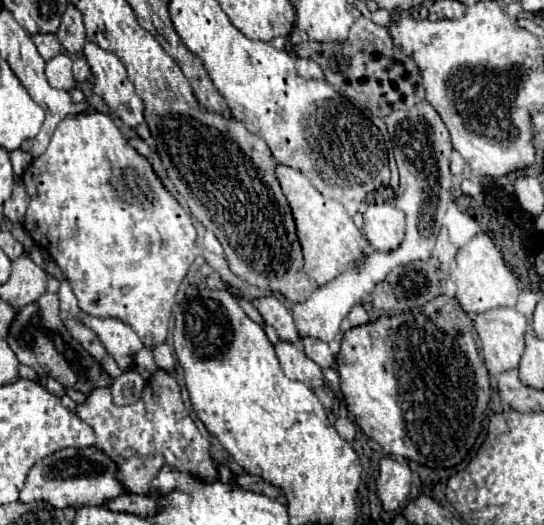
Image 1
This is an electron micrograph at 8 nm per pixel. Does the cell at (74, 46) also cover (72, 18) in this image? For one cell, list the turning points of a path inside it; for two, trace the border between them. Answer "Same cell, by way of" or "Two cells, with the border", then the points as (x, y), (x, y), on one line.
Same cell, by way of (78, 31)

